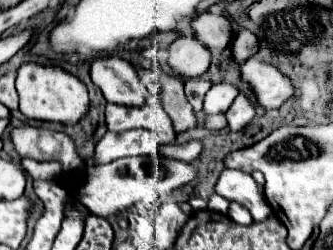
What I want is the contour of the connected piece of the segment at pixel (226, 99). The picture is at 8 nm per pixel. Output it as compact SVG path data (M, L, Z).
M230 83L212 85L210 91L206 93L206 99L204 99L204 111L206 111L208 115L228 111L228 107L232 105L232 101L234 101L234 97L236 97L238 93L240 93L238 87L230 85Z

